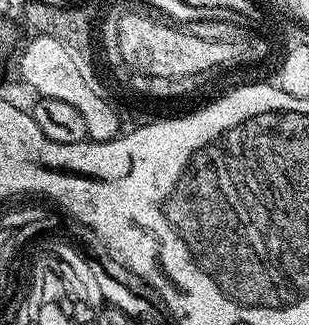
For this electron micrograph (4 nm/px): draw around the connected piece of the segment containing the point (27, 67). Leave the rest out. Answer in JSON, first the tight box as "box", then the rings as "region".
{"box":[17,35,117,139],"region":[[[34,35],[33,40],[29,40],[20,49],[21,57],[17,60],[17,72],[21,75],[21,80],[29,88],[37,91],[38,97],[59,98],[59,102],[67,102],[79,110],[79,115],[83,117],[84,124],[87,125],[87,137],[91,139],[95,136],[113,136],[113,128],[117,128],[117,120],[113,120],[113,112],[89,92],[89,84],[77,76],[77,68],[73,68],[74,59],[67,52],[63,43],[56,41],[50,36]]]}

